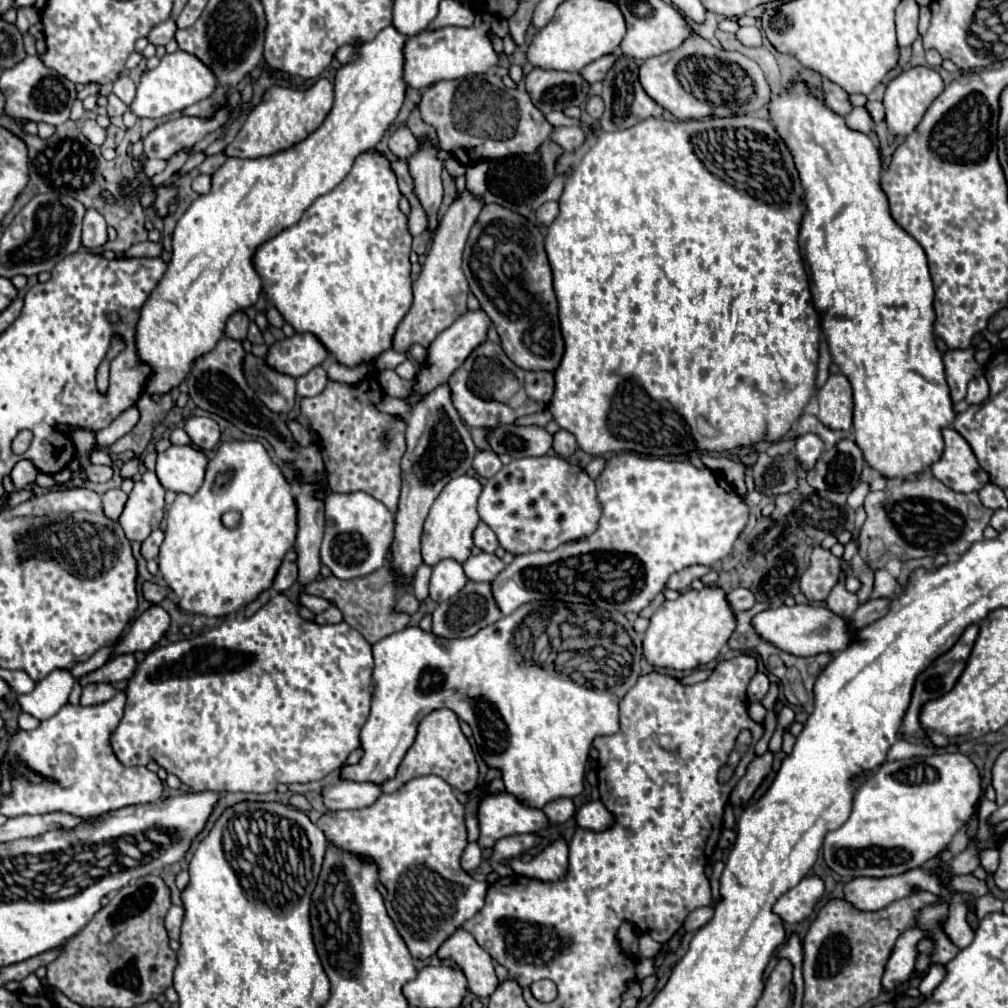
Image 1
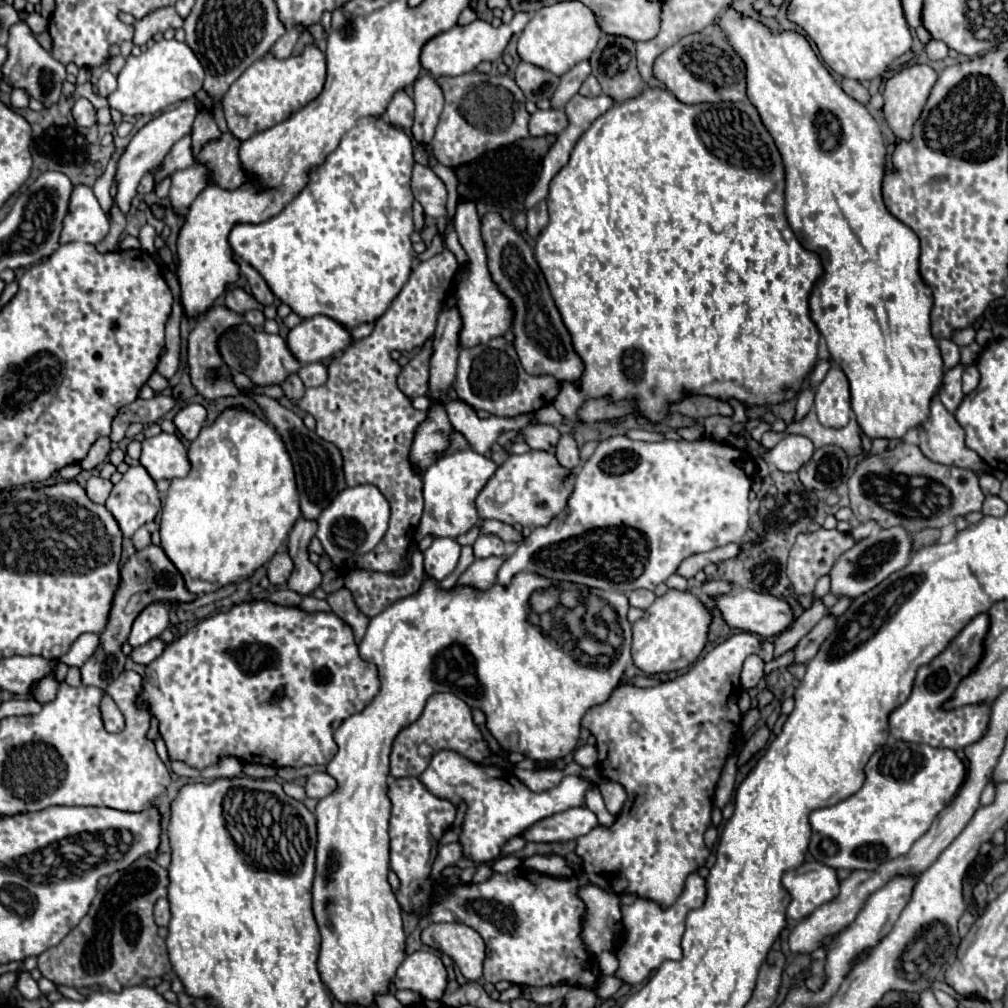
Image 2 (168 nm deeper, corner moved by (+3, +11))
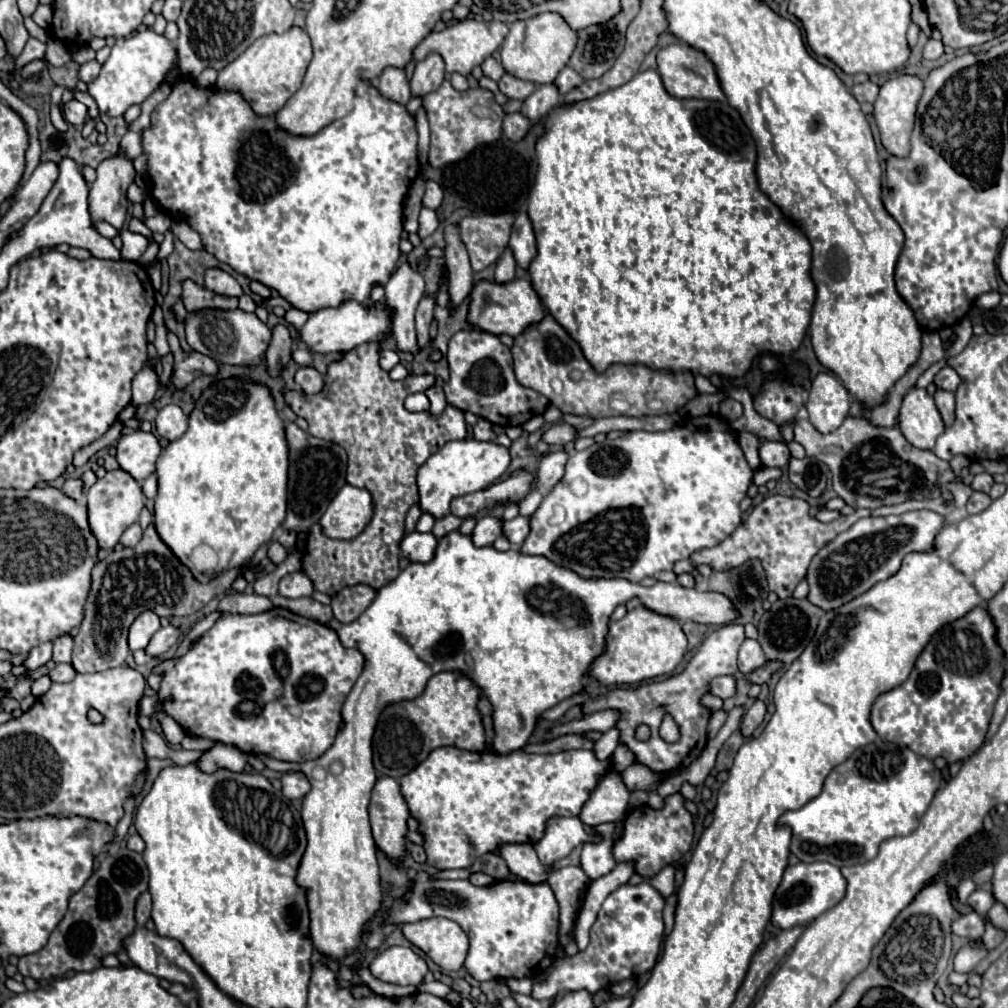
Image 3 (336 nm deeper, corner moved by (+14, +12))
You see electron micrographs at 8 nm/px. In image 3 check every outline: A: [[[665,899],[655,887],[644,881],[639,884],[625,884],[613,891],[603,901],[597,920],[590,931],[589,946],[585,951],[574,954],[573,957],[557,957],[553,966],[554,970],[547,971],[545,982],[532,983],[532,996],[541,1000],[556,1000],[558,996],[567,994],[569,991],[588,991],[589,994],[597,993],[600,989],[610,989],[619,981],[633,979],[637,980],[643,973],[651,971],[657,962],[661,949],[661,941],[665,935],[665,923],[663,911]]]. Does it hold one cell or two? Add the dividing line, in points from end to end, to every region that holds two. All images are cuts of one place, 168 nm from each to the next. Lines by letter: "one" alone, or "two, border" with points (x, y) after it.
A: one

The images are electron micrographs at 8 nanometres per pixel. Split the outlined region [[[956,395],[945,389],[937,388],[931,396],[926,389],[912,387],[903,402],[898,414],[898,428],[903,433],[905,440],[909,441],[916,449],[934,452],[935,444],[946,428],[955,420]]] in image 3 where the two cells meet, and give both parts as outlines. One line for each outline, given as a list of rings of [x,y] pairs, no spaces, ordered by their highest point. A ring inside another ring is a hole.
[[[915,386],[903,398],[897,426],[910,445],[931,452],[946,429],[933,396],[926,389]]]
[[[937,388],[933,399],[937,410],[941,414],[946,428],[950,427],[955,420],[956,395],[955,392],[949,392],[945,389]]]

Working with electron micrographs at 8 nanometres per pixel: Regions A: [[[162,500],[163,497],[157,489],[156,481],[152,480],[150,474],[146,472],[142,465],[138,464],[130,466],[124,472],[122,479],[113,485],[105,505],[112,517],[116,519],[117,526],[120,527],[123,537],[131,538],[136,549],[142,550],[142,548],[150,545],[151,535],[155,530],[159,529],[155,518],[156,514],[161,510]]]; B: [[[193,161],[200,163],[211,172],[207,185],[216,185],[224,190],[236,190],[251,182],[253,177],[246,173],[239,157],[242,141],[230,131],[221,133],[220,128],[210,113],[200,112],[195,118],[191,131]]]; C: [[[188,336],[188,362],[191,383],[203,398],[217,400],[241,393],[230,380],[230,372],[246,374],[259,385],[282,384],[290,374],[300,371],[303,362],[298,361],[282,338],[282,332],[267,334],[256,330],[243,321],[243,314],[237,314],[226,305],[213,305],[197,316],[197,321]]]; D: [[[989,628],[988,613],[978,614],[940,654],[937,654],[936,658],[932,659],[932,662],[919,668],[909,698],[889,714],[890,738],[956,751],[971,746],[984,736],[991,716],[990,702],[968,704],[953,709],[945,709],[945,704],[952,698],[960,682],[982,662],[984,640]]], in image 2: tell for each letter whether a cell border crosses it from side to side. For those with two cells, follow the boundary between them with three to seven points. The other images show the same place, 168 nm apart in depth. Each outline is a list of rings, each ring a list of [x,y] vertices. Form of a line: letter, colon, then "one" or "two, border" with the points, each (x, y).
A: two, border (154, 521), (144, 523), (131, 537)
B: two, border (221, 134), (208, 141), (193, 155)
C: two, border (242, 321), (229, 326), (216, 339), (216, 351), (220, 359), (231, 371)
D: one

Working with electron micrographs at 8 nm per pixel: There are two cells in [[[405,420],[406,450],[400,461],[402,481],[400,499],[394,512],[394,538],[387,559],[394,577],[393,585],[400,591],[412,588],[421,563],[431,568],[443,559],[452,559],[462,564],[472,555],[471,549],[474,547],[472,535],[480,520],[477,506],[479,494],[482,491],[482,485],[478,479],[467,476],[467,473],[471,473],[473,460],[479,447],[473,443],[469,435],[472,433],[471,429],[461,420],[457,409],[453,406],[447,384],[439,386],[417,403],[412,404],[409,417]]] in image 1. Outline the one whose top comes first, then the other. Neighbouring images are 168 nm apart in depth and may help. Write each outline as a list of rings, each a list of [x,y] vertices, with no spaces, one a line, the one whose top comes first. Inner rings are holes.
[[[447,384],[428,393],[417,403],[412,404],[406,419],[404,441],[406,450],[400,461],[401,489],[395,516],[394,538],[391,542],[388,565],[393,575],[393,585],[400,591],[412,588],[419,565],[423,563],[420,553],[420,540],[424,521],[435,499],[445,485],[456,477],[471,473],[478,445],[471,439],[471,429],[461,420],[453,406]]]
[[[466,475],[456,477],[455,480],[451,480],[445,485],[442,493],[431,505],[424,521],[420,540],[420,553],[424,565],[433,568],[443,559],[452,559],[462,564],[472,555],[471,549],[474,547],[473,530],[480,520],[477,506],[481,491],[482,485],[478,479]]]

